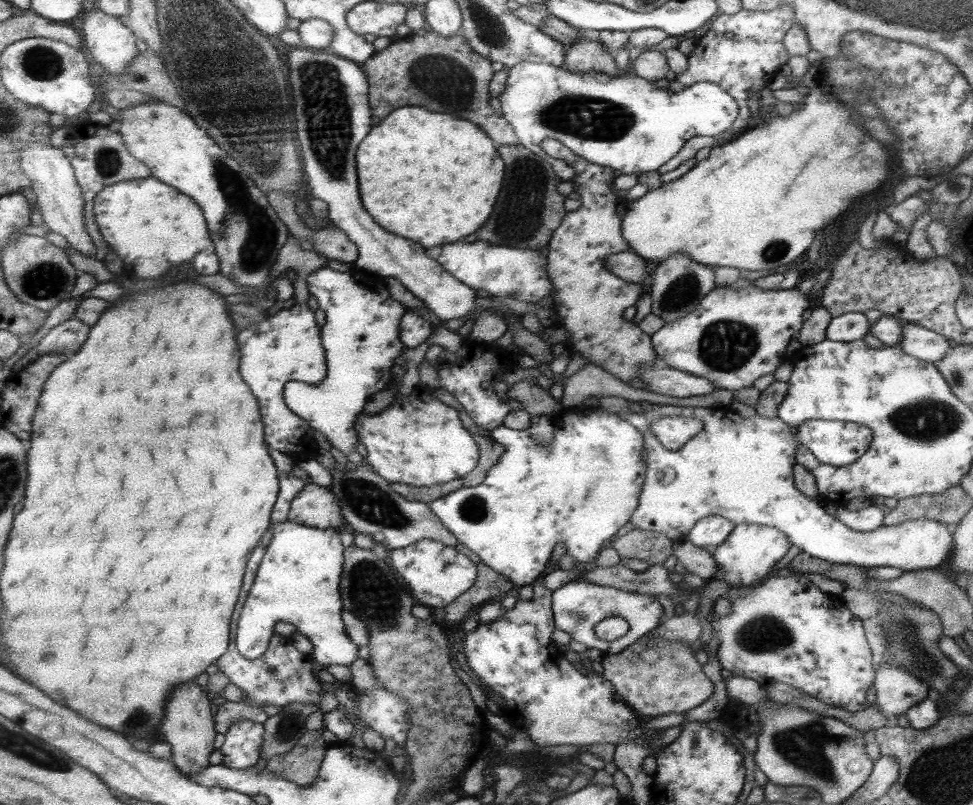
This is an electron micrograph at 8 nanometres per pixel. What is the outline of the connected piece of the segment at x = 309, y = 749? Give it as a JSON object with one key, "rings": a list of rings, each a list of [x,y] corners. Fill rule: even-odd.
{"rings":[[[323,729],[308,731],[290,753],[270,759],[268,769],[298,784],[310,785],[318,779],[329,747]]]}

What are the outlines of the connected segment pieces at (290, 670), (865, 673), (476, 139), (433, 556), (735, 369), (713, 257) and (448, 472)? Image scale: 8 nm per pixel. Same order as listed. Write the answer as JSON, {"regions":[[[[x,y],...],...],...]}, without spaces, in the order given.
{"regions":[[[[260,546],[258,552],[254,552],[252,560],[250,560],[250,568],[246,568],[246,586],[242,588],[242,598],[238,602],[238,607],[234,610],[232,616],[232,624],[230,624],[230,648],[228,652],[222,656],[217,662],[219,670],[230,676],[232,682],[237,685],[242,691],[246,692],[248,702],[252,705],[262,706],[262,704],[274,704],[274,706],[285,707],[290,703],[312,703],[321,704],[322,694],[325,693],[320,682],[319,676],[314,674],[314,658],[313,655],[304,654],[294,646],[292,636],[282,636],[276,634],[273,636],[271,646],[268,652],[256,660],[246,658],[238,648],[238,629],[241,621],[241,614],[245,608],[245,602],[248,600],[254,584],[256,584],[260,564],[264,560],[266,548]]],[[[776,575],[745,596],[738,596],[730,602],[731,614],[720,617],[711,610],[707,618],[713,634],[719,637],[716,656],[724,670],[739,677],[770,678],[784,682],[810,694],[812,698],[850,712],[871,706],[866,699],[866,692],[875,679],[872,652],[864,634],[863,620],[849,612],[841,595],[821,591],[806,576]]],[[[400,108],[370,132],[366,144],[358,152],[358,168],[362,180],[362,200],[370,214],[390,232],[418,240],[426,248],[458,242],[478,232],[492,216],[504,188],[506,164],[494,146],[494,140],[474,122],[456,116],[432,112],[428,108]]],[[[424,539],[406,548],[394,549],[389,560],[394,563],[395,570],[410,583],[420,604],[430,604],[434,608],[450,607],[450,604],[460,599],[477,583],[479,577],[479,564],[470,556],[456,550],[456,547],[432,539]]],[[[754,285],[739,290],[724,286],[719,288],[709,292],[690,315],[678,321],[667,321],[666,326],[653,337],[653,344],[663,364],[704,378],[712,382],[716,389],[726,388],[734,392],[744,386],[752,386],[756,378],[772,375],[785,362],[786,347],[792,335],[802,329],[802,314],[811,306],[812,301],[798,288],[762,290]]],[[[822,86],[811,88],[804,98],[804,102],[794,108],[794,112],[789,115],[779,115],[766,122],[752,127],[749,132],[744,132],[724,145],[713,146],[706,160],[700,160],[692,169],[678,180],[666,184],[662,184],[660,188],[652,191],[648,190],[648,194],[644,195],[642,200],[631,202],[631,208],[626,214],[623,230],[625,237],[630,241],[633,250],[642,255],[653,264],[664,263],[670,255],[674,253],[692,254],[694,261],[698,261],[708,266],[716,265],[729,266],[732,268],[744,268],[744,270],[776,270],[778,266],[784,266],[794,262],[798,257],[806,254],[808,248],[812,244],[817,231],[826,230],[830,224],[836,224],[836,220],[840,218],[842,212],[846,212],[856,198],[868,195],[868,192],[874,192],[876,188],[880,188],[886,180],[886,176],[890,174],[890,154],[888,150],[884,150],[882,144],[874,142],[866,132],[862,132],[850,118],[846,108],[840,104],[840,100],[831,94],[829,89]]],[[[418,384],[408,398],[396,402],[380,416],[376,416],[376,414],[372,416],[361,415],[356,424],[359,436],[368,448],[367,464],[372,469],[376,468],[374,472],[379,476],[384,476],[384,479],[391,483],[396,482],[417,487],[446,484],[456,478],[464,479],[481,464],[481,448],[480,444],[476,442],[474,434],[464,428],[464,422],[460,420],[458,410],[440,402],[434,396],[433,390],[428,386],[424,387],[422,384]]]]}

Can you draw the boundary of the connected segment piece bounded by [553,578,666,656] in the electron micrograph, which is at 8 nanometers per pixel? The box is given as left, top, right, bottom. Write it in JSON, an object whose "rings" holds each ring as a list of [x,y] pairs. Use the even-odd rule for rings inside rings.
{"rings":[[[586,578],[570,581],[563,587],[555,590],[553,596],[553,610],[560,630],[568,632],[578,642],[583,642],[588,648],[598,648],[609,655],[622,653],[628,647],[640,641],[650,631],[661,626],[666,610],[655,596],[628,592],[610,585],[594,583]],[[610,616],[624,616],[631,624],[630,633],[615,641],[604,640],[598,636],[596,626]]]}

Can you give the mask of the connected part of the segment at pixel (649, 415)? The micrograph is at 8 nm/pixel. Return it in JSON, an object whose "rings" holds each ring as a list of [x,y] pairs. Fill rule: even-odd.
{"rings":[[[654,404],[653,410],[650,412],[642,411],[642,412],[634,412],[631,410],[623,410],[621,412],[622,418],[624,420],[630,420],[634,426],[637,426],[643,433],[645,433],[647,438],[646,443],[646,464],[648,466],[647,469],[647,478],[644,483],[644,490],[642,491],[642,498],[640,506],[636,513],[634,513],[634,518],[631,520],[632,524],[634,524],[635,528],[640,530],[648,530],[648,532],[662,532],[662,534],[666,534],[673,541],[683,541],[686,542],[689,540],[690,533],[693,531],[695,523],[698,523],[698,520],[704,519],[706,516],[722,516],[722,518],[726,517],[726,520],[730,520],[730,522],[734,522],[737,524],[760,524],[760,526],[770,526],[772,528],[778,528],[780,532],[784,532],[786,536],[788,536],[788,540],[796,546],[796,548],[800,548],[802,552],[806,552],[806,554],[810,554],[810,556],[814,556],[814,558],[818,558],[820,560],[826,560],[826,562],[832,562],[832,564],[856,564],[856,566],[862,566],[867,568],[877,567],[877,566],[894,566],[894,568],[900,568],[903,571],[912,571],[912,570],[922,570],[928,568],[937,568],[939,564],[945,564],[946,558],[949,557],[949,554],[952,550],[952,530],[953,527],[950,527],[948,524],[942,524],[941,521],[938,520],[906,520],[901,523],[896,523],[892,526],[880,526],[880,528],[876,528],[876,530],[872,530],[870,532],[860,532],[852,530],[852,528],[848,528],[846,524],[842,524],[836,516],[829,515],[822,506],[818,504],[818,501],[812,500],[812,498],[808,498],[804,496],[795,486],[794,486],[794,466],[797,464],[796,457],[796,446],[806,446],[808,450],[813,453],[818,454],[822,459],[827,460],[830,466],[838,467],[838,466],[846,466],[851,464],[851,462],[856,461],[856,459],[862,456],[862,453],[866,452],[868,449],[868,445],[870,445],[870,441],[872,441],[872,430],[870,428],[864,427],[862,424],[852,423],[852,422],[842,422],[838,420],[816,420],[810,419],[804,421],[802,424],[798,425],[798,427],[792,427],[788,425],[788,423],[784,422],[784,420],[780,419],[780,417],[764,417],[762,415],[754,414],[753,416],[743,418],[740,414],[736,414],[734,410],[730,406],[726,406],[726,408],[718,408],[718,410],[713,410],[712,408],[692,408],[690,406],[674,406],[674,404]],[[663,416],[686,416],[686,417],[694,417],[699,418],[704,422],[704,429],[692,440],[689,440],[681,449],[677,451],[668,450],[664,444],[662,444],[662,440],[660,438],[660,434],[658,431],[658,425],[660,424]]]}

